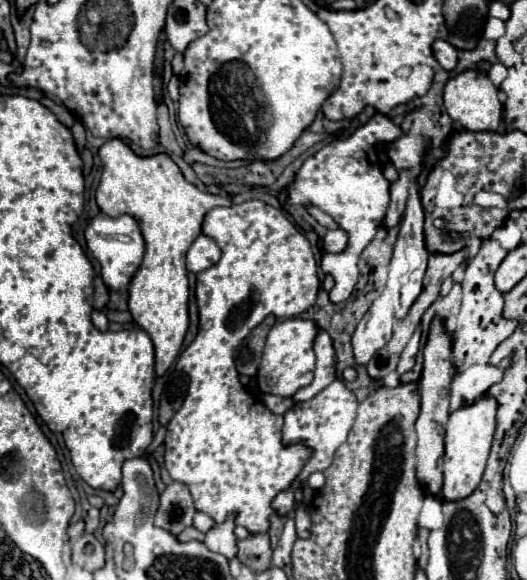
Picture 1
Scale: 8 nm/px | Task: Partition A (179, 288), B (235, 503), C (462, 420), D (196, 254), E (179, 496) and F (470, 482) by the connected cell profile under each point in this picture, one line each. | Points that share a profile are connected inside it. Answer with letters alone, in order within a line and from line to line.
A
B
C F
D
E

